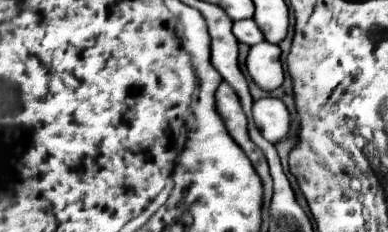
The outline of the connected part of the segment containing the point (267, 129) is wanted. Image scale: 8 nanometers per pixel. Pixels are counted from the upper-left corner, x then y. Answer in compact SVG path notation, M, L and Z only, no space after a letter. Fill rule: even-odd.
M262 97L262 99L254 101L252 115L254 115L254 121L256 121L260 133L270 143L278 143L280 139L284 139L288 135L290 113L288 113L286 105L280 99Z

